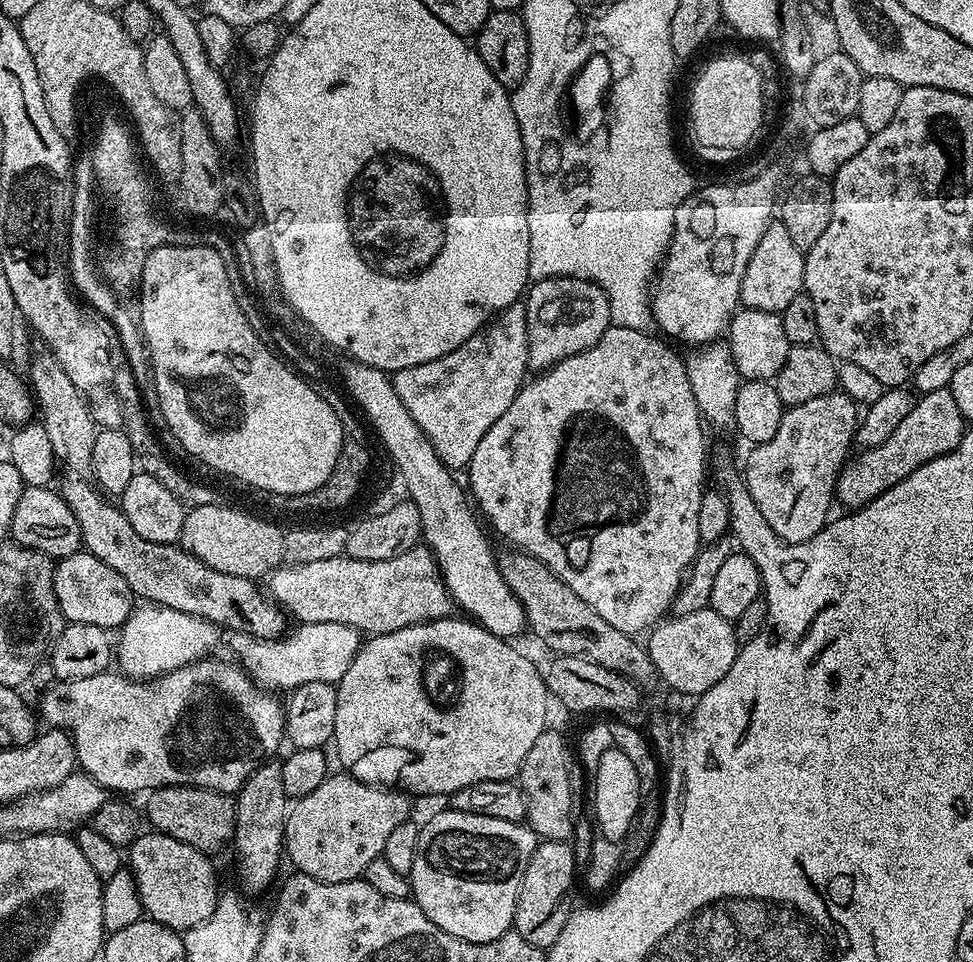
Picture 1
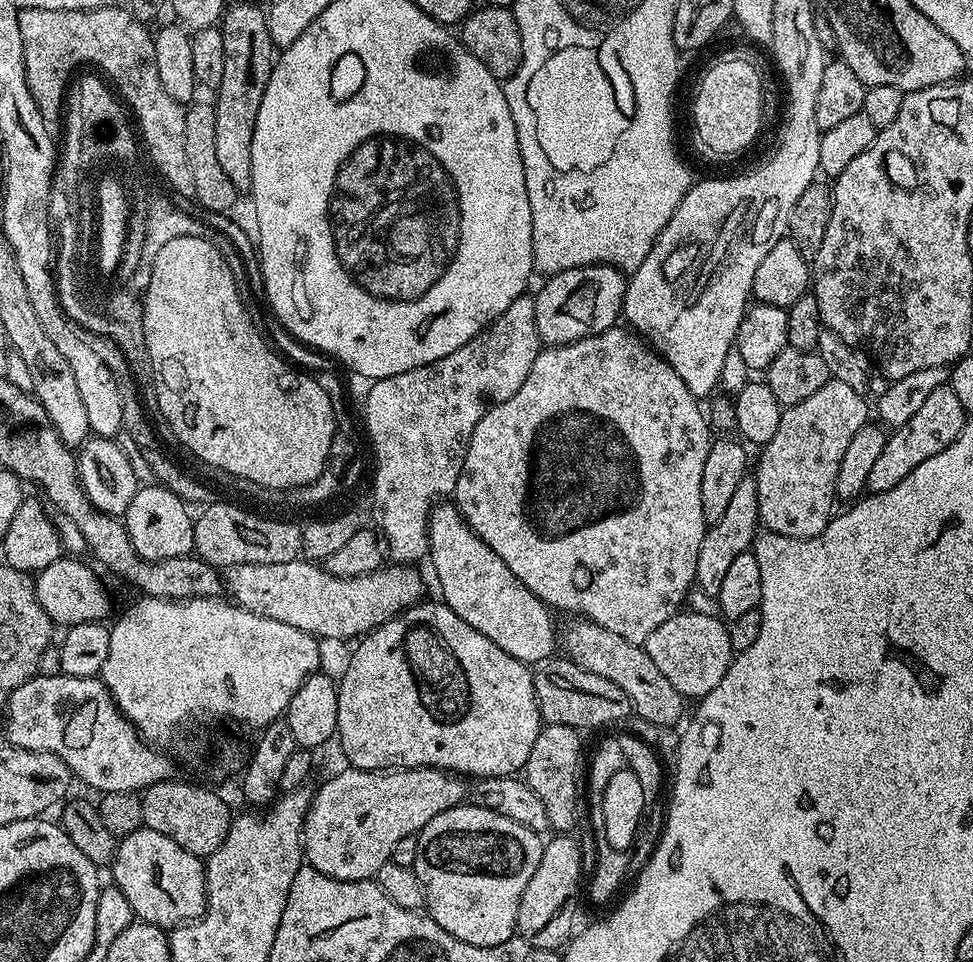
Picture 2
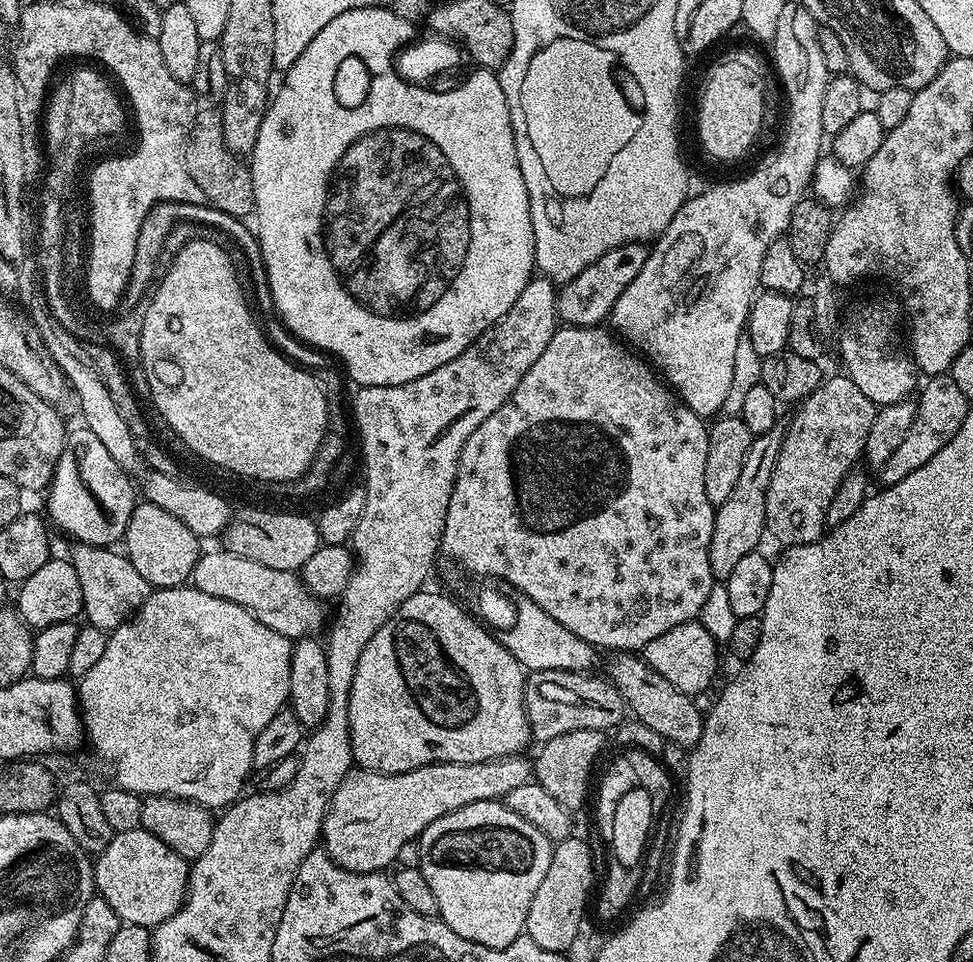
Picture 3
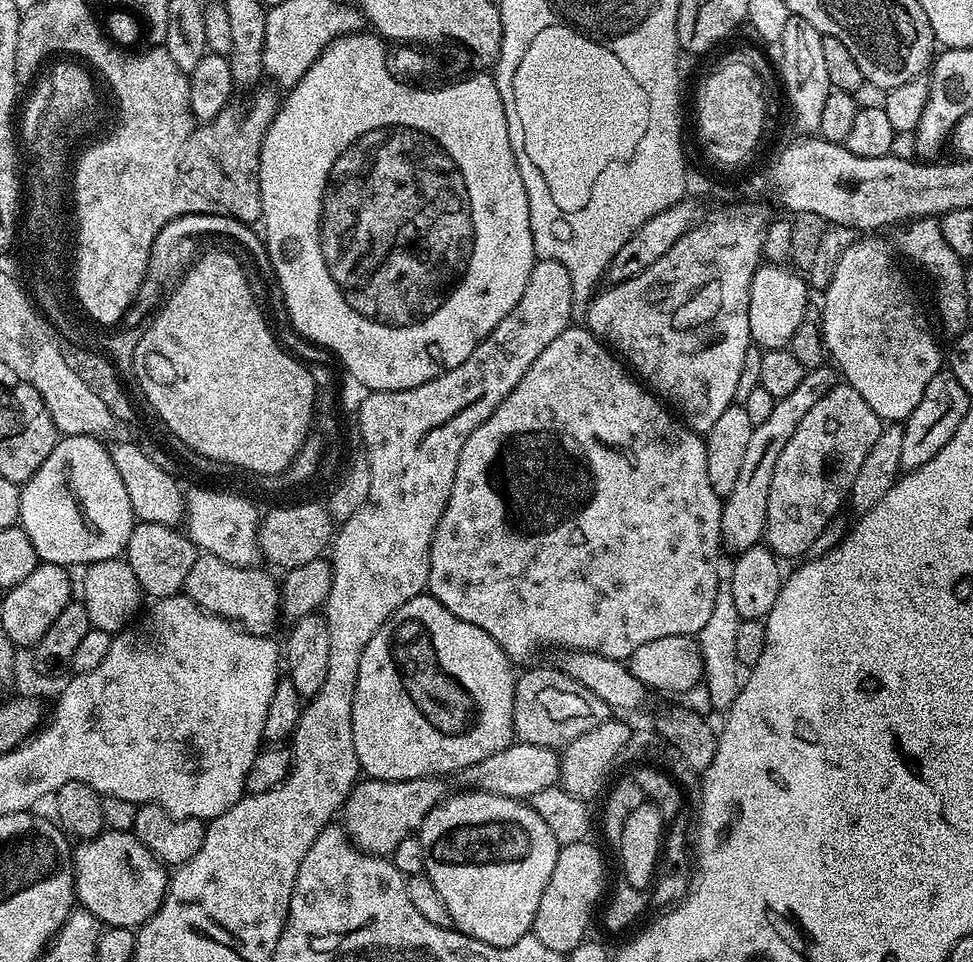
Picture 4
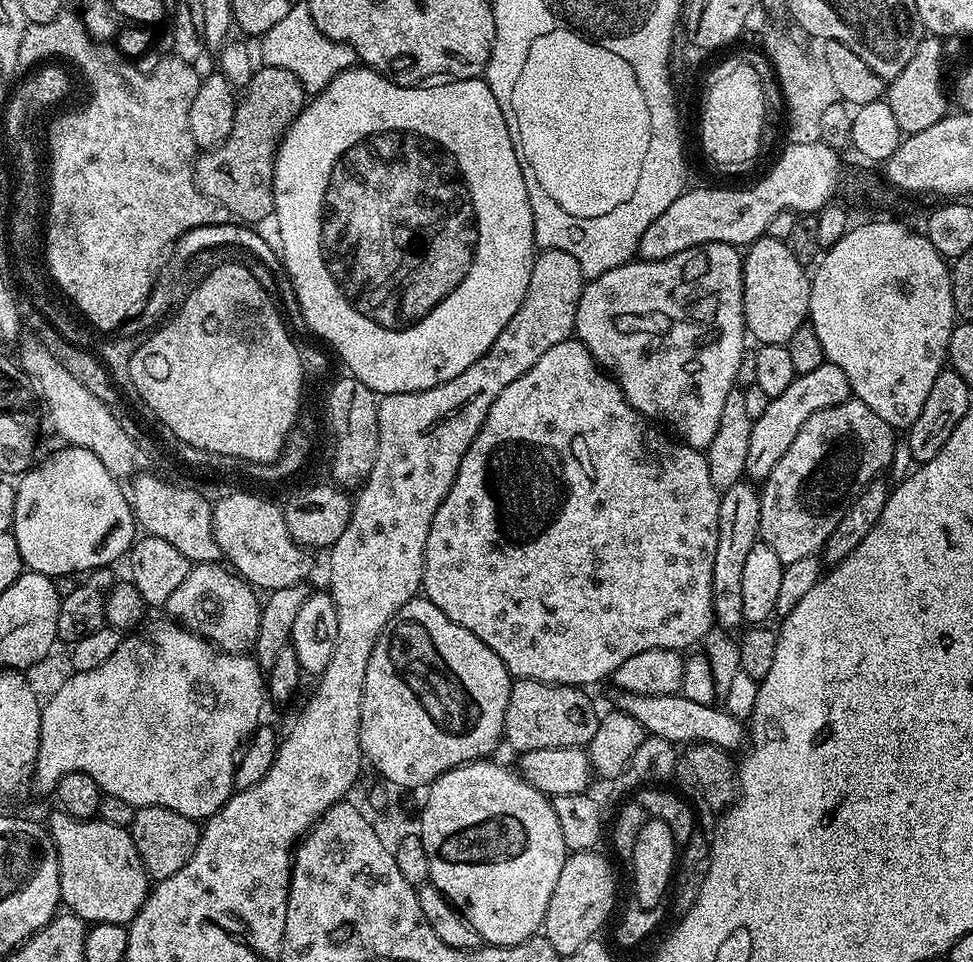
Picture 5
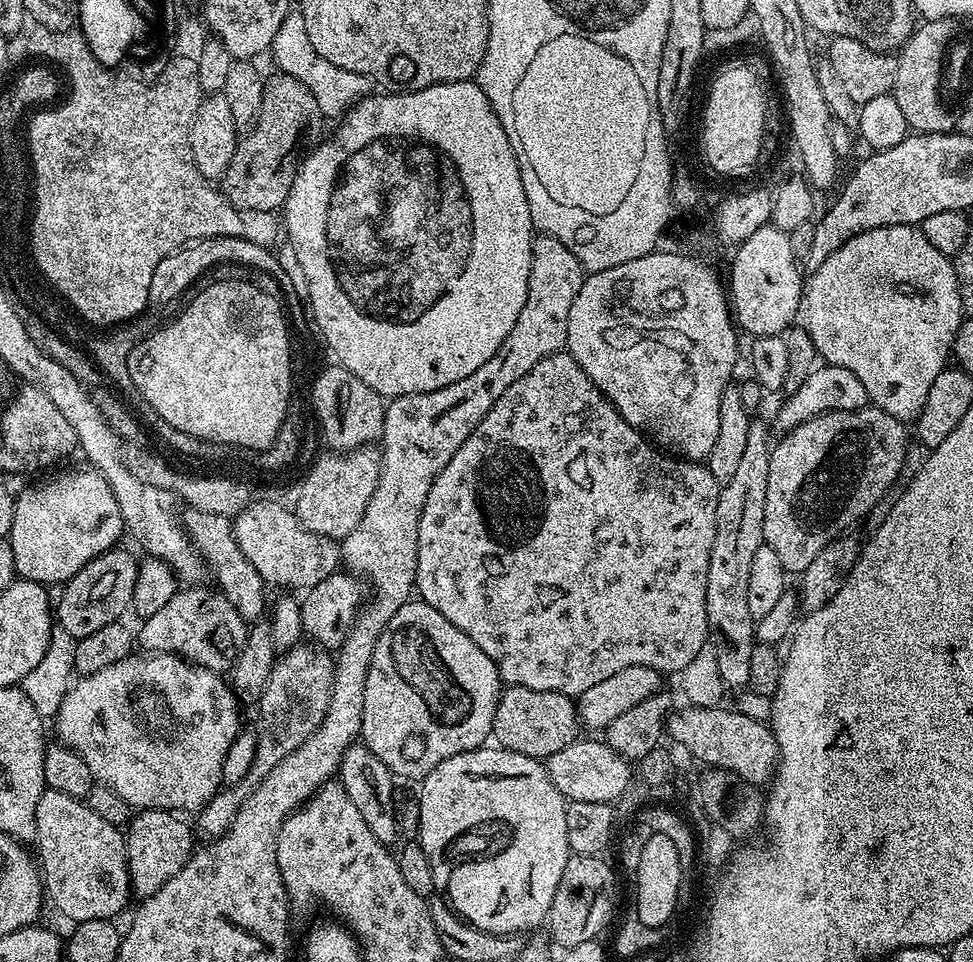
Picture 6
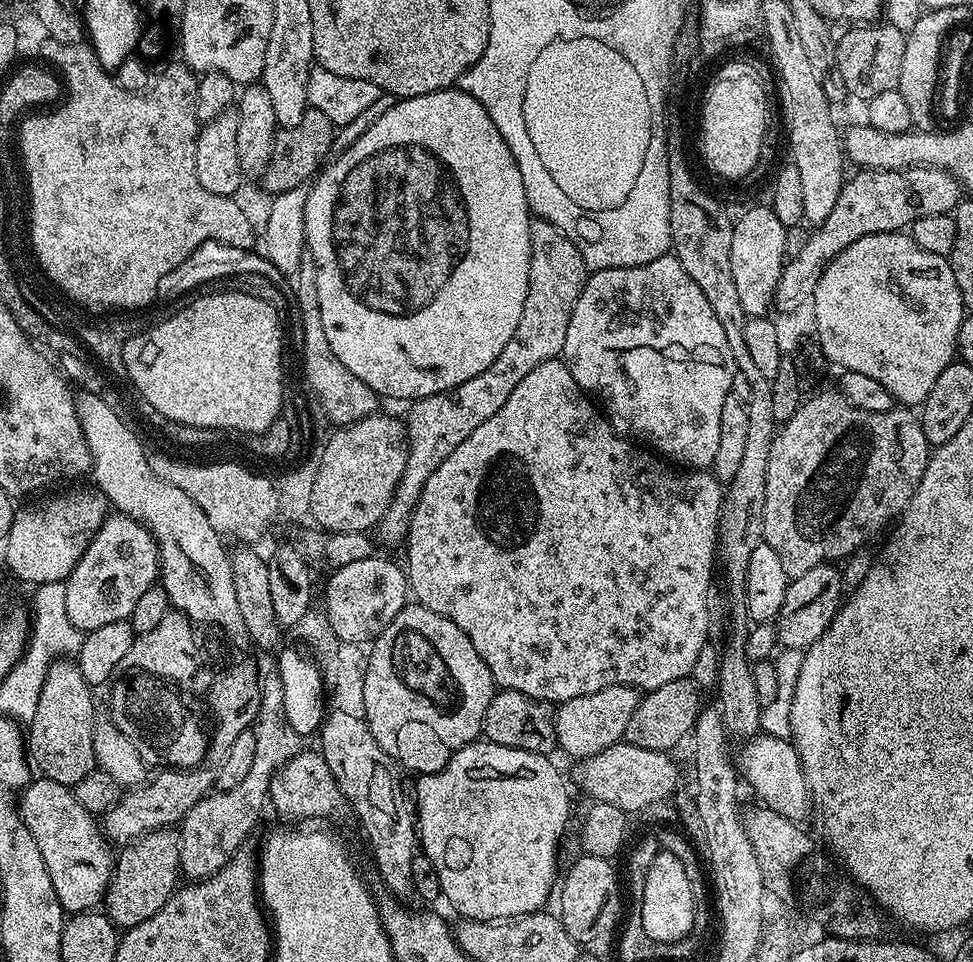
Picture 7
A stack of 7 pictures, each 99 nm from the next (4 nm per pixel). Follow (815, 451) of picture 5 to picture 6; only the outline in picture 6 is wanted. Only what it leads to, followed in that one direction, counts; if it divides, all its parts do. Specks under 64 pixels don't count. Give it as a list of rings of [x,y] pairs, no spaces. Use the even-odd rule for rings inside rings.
[[[875,406],[853,412],[823,412],[820,416],[810,418],[810,422],[802,422],[802,426],[798,426],[793,432],[787,433],[783,437],[784,441],[773,447],[770,458],[770,482],[766,482],[766,518],[762,518],[762,530],[764,531],[765,544],[770,546],[770,550],[774,550],[774,554],[778,554],[785,573],[802,574],[806,570],[806,566],[810,566],[810,562],[814,562],[814,558],[818,555],[818,550],[822,550],[822,546],[826,546],[834,538],[841,536],[845,530],[855,529],[852,527],[891,490],[892,483],[899,478],[900,471],[904,468],[904,459],[908,456],[910,432],[909,429],[907,432],[904,428],[907,428],[905,421],[894,418]]]

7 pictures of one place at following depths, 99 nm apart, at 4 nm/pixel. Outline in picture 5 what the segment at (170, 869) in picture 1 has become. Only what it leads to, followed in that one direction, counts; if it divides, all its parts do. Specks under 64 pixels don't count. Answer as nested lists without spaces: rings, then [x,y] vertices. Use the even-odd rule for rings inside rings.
[[[56,810],[46,827],[52,834],[58,854],[58,874],[60,875],[60,899],[63,907],[86,922],[98,924],[131,924],[150,891],[150,877],[144,868],[142,858],[132,841],[128,828],[110,826],[110,822],[99,818],[75,820],[63,810]]]

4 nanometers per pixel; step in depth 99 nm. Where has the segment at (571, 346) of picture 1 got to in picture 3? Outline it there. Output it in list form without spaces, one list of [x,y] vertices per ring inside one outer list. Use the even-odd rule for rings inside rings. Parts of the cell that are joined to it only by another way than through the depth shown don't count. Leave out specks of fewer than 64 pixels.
[[[644,242],[623,244],[610,250],[590,266],[586,266],[582,274],[578,274],[569,284],[559,289],[556,298],[557,317],[565,325],[578,328],[590,328],[607,321],[611,317],[614,302],[618,302],[622,290],[626,290],[626,286],[630,286],[630,282],[638,278],[638,270],[642,270],[649,251],[649,245]]]

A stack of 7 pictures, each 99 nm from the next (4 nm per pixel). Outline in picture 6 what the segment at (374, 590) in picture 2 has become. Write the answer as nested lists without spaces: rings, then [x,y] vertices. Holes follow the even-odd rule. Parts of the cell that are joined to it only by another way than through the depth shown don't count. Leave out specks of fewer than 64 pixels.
[[[184,586],[174,594],[174,598],[170,598],[170,602],[166,602],[166,606],[162,606],[162,610],[158,610],[158,614],[150,614],[143,617],[144,624],[138,628],[138,644],[140,644],[145,653],[154,652],[175,652],[176,655],[184,657],[189,662],[199,661],[200,657],[206,660],[205,663],[210,666],[220,666],[223,664],[225,668],[231,669],[234,661],[240,656],[240,652],[244,648],[244,643],[248,637],[248,629],[250,624],[242,618],[242,614],[238,614],[238,610],[234,610],[234,606],[226,599],[223,592],[215,587],[204,588],[205,586]]]

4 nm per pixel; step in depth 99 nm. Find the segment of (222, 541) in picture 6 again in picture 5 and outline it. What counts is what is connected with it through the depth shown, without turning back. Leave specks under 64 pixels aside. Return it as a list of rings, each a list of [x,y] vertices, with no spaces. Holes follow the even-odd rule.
[[[137,474],[130,480],[132,513],[136,515],[137,525],[147,535],[170,542],[170,546],[175,546],[192,564],[217,563],[221,559],[220,547],[214,538],[213,507],[207,495],[168,480],[159,480],[156,476],[144,475]]]

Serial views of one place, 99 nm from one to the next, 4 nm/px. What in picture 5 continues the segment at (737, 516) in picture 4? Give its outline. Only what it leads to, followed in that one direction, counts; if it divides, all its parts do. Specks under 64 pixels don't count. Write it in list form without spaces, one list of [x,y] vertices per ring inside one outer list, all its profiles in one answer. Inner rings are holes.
[[[826,362],[822,366],[810,370],[810,374],[797,374],[794,382],[790,382],[790,386],[786,386],[784,393],[771,397],[766,411],[752,421],[750,447],[746,450],[745,477],[752,482],[767,480],[770,470],[774,470],[778,458],[782,458],[782,454],[786,454],[786,450],[790,450],[790,442],[794,442],[794,438],[798,438],[798,430],[802,430],[806,418],[810,418],[810,414],[814,414],[818,410],[838,406],[849,400],[851,396],[850,378],[846,378],[846,374],[842,374],[842,370],[838,370],[838,366]]]

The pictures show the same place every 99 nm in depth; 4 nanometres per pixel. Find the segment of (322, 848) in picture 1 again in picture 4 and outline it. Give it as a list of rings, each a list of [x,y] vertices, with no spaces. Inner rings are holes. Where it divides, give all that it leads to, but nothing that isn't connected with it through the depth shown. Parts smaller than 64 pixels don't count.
[[[513,742],[507,744],[498,754],[482,758],[482,762],[466,766],[462,770],[463,787],[477,792],[489,792],[511,800],[527,801],[538,790],[555,788],[560,782],[560,752],[546,746],[534,746]],[[423,776],[417,780],[374,780],[364,778],[357,783],[348,796],[342,809],[342,824],[356,847],[372,856],[391,857],[394,846],[402,838],[413,835],[423,826],[424,820],[436,809],[437,804],[445,799],[443,779],[434,776]]]

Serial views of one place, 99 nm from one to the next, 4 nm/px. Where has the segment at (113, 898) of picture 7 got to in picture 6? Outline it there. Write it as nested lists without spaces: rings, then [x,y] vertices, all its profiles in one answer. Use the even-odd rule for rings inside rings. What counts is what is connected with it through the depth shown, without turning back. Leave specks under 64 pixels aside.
[[[146,808],[137,811],[126,825],[128,845],[128,877],[132,880],[132,891],[137,897],[153,896],[192,857],[192,832],[187,819],[166,808]]]

